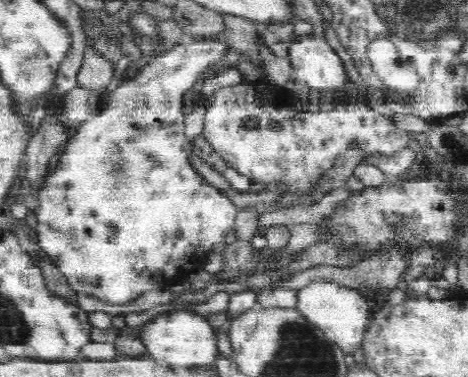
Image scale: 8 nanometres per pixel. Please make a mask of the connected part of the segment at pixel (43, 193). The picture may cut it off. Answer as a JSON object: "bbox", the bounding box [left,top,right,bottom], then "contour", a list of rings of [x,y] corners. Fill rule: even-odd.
{"bbox":[35,38,238,303],"contour":[[[221,38],[215,41],[196,39],[187,46],[181,43],[171,46],[160,56],[149,60],[149,63],[144,65],[132,79],[121,82],[117,89],[108,93],[106,108],[101,109],[95,117],[91,117],[77,126],[75,135],[63,144],[65,151],[60,155],[59,162],[53,171],[43,178],[42,187],[36,192],[39,200],[39,205],[35,210],[38,217],[37,246],[41,247],[49,258],[53,259],[53,263],[60,267],[76,292],[92,295],[111,303],[129,303],[146,291],[168,287],[176,279],[188,276],[189,272],[201,270],[208,259],[209,251],[217,243],[224,241],[227,233],[234,229],[238,207],[227,193],[213,187],[191,166],[189,157],[192,154],[192,143],[184,133],[183,119],[183,95],[195,83],[200,72],[207,70],[208,66],[226,55],[227,48]]]}

